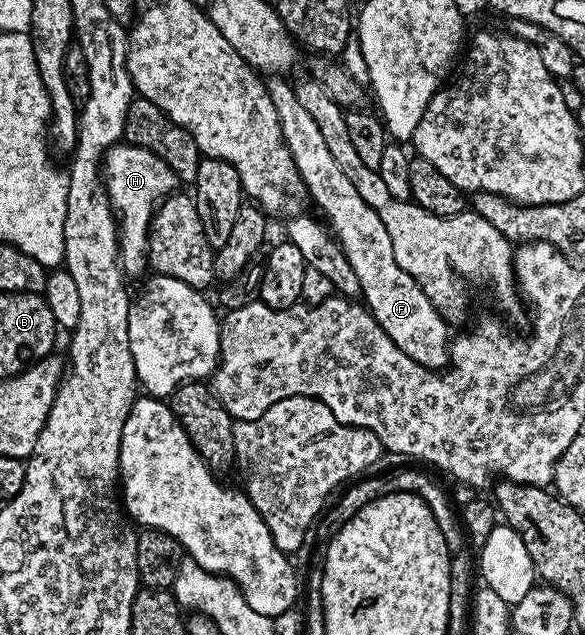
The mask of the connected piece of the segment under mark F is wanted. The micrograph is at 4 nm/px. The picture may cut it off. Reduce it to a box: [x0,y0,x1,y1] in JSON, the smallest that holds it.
[267,76,451,371]

